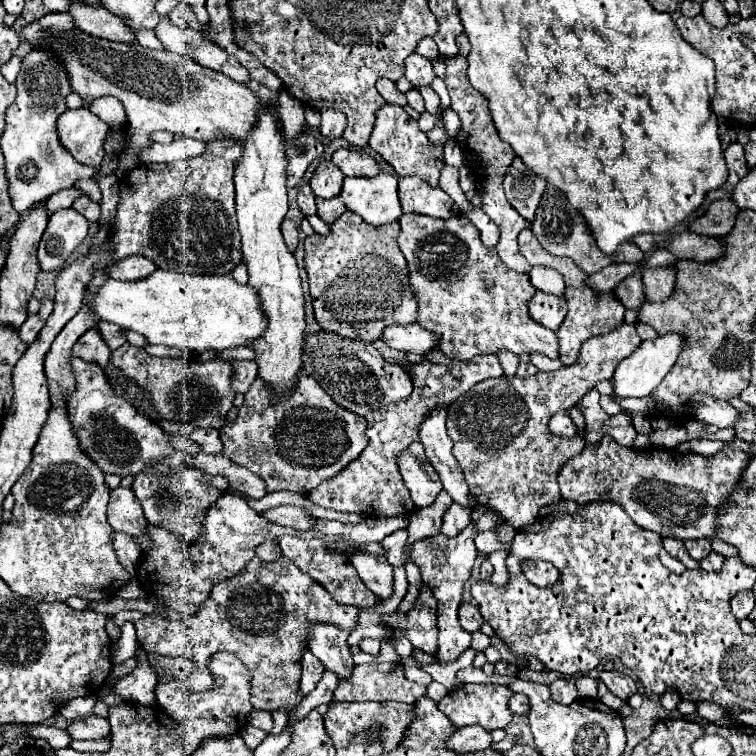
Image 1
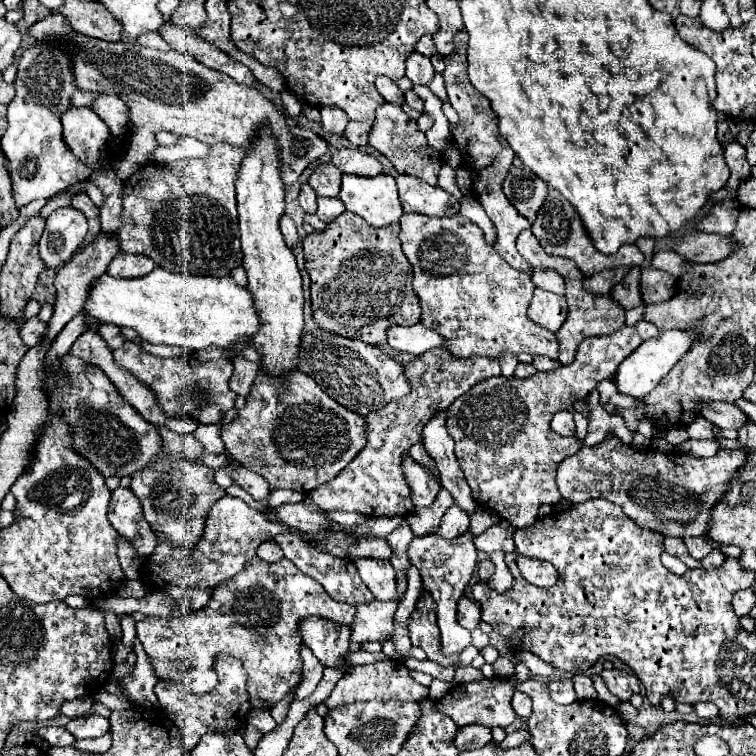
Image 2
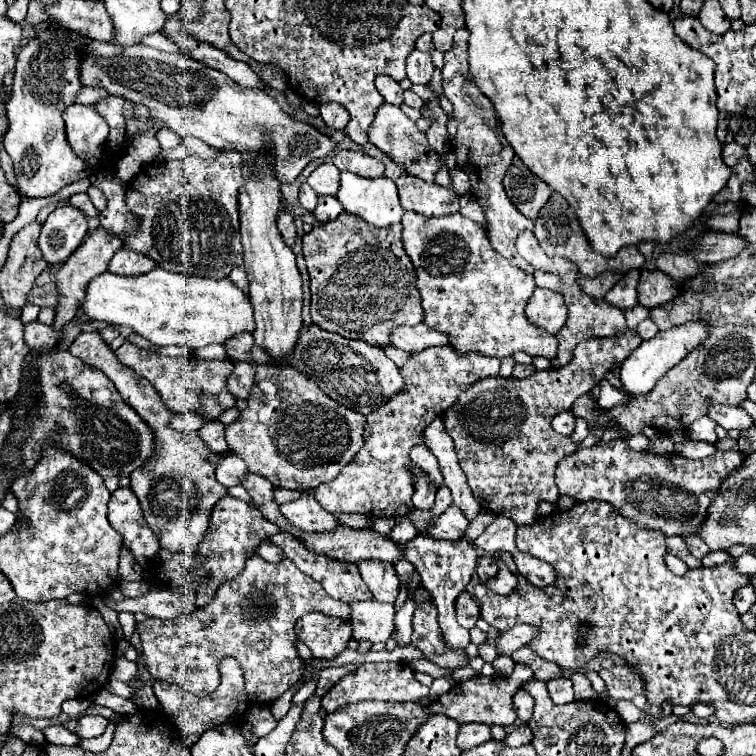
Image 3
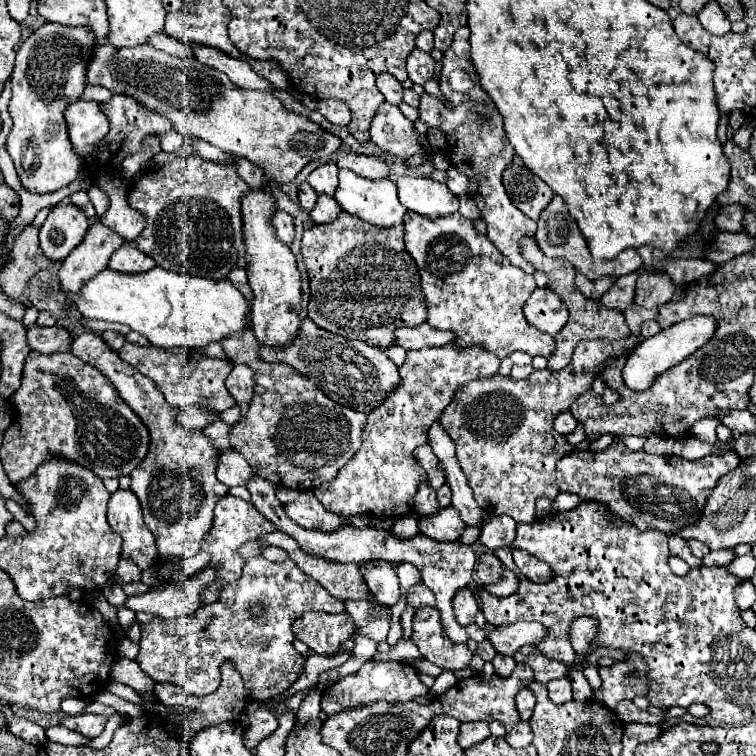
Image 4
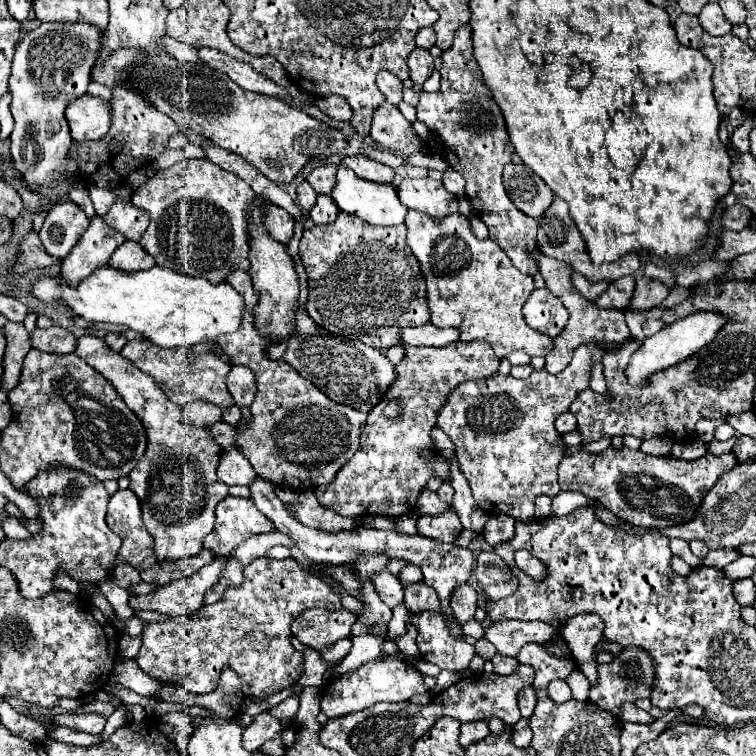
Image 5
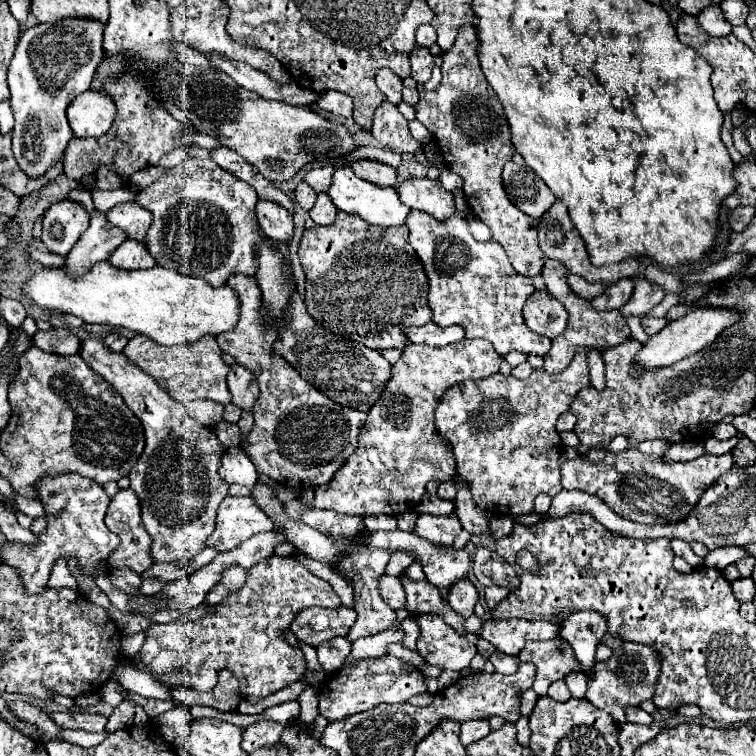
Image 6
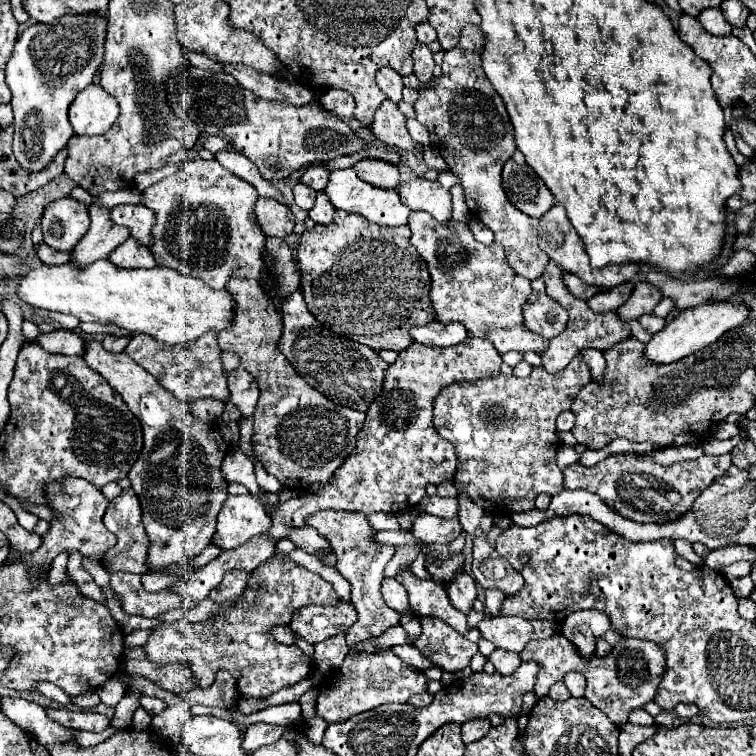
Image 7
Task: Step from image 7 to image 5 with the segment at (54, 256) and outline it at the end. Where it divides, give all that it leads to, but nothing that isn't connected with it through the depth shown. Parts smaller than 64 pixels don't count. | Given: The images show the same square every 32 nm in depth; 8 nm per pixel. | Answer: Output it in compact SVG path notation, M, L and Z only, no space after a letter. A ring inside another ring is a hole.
M28 234L22 240L22 254L20 254L20 266L16 268L18 274L22 274L24 270L36 270L36 268L48 268L52 264L60 264L60 258L50 256L42 244L40 238L36 234Z

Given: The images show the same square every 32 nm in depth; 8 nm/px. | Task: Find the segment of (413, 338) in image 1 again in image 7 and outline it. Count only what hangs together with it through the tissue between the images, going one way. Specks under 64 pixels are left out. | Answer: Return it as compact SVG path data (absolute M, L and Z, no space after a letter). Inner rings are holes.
M432 322L426 326L412 328L412 338L414 342L426 344L426 346L454 346L464 342L468 338L468 332L460 322L452 322L452 324Z

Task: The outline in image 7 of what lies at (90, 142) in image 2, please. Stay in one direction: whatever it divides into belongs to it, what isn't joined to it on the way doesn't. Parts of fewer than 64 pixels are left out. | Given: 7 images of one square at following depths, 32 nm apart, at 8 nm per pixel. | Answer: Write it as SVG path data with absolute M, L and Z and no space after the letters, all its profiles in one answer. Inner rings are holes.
M100 84L84 88L70 106L68 118L78 136L96 136L112 128L120 114L120 106Z

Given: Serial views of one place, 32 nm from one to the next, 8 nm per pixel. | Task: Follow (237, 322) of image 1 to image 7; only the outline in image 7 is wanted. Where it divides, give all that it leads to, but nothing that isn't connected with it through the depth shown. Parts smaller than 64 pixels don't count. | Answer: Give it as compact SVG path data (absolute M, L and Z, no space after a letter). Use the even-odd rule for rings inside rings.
M96 260L88 266L72 264L72 262L66 262L62 266L40 264L38 268L28 270L20 278L16 294L22 302L26 302L30 306L52 310L52 312L62 312L62 314L72 314L82 322L98 322L98 324L118 326L132 334L144 332L144 334L150 334L156 340L172 344L172 346L196 340L208 330L218 332L222 328L228 328L228 324L232 322L232 306L234 306L232 298L228 296L228 290L216 292L216 290L208 288L204 282L200 282L192 276L184 276L176 270L168 270L162 266L154 266L150 270L126 270L126 268L114 266L110 260Z

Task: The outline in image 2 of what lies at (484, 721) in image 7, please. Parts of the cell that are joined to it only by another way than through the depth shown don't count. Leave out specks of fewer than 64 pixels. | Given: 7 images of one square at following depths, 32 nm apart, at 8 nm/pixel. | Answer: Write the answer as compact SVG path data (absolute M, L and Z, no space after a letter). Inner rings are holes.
M468 724L462 726L454 738L454 744L460 750L472 750L472 748L482 748L484 744L492 742L492 734L488 728L480 726L480 724Z

